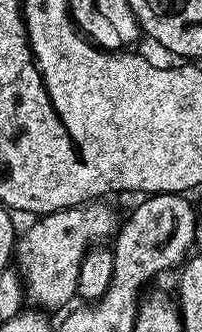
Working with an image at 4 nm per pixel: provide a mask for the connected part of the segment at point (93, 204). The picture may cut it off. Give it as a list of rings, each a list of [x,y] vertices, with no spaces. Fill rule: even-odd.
[[[92,200],[82,206],[49,212],[36,217],[32,221],[35,223],[24,234],[22,231],[18,235],[17,269],[23,276],[26,297],[39,305],[36,307],[52,312],[58,306],[66,307],[66,302],[78,295],[77,276],[81,272],[81,260],[92,244],[106,243],[117,230],[117,218],[115,222],[114,212],[105,203]]]

